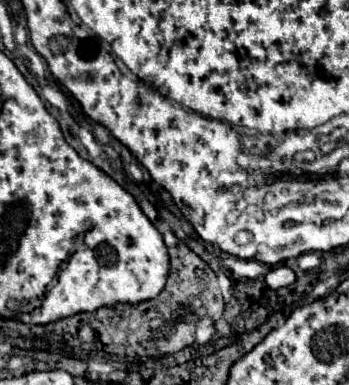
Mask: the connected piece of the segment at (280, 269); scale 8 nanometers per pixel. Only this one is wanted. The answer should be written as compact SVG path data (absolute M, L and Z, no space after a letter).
M284 264L274 266L274 268L266 274L266 284L268 284L270 288L274 288L274 290L284 288L284 286L290 286L294 280L296 280L294 272L292 272L288 266L284 266Z

